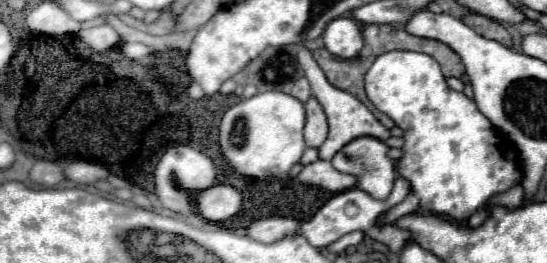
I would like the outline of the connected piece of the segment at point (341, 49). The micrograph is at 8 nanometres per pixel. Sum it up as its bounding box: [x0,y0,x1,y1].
[322,18,364,60]

